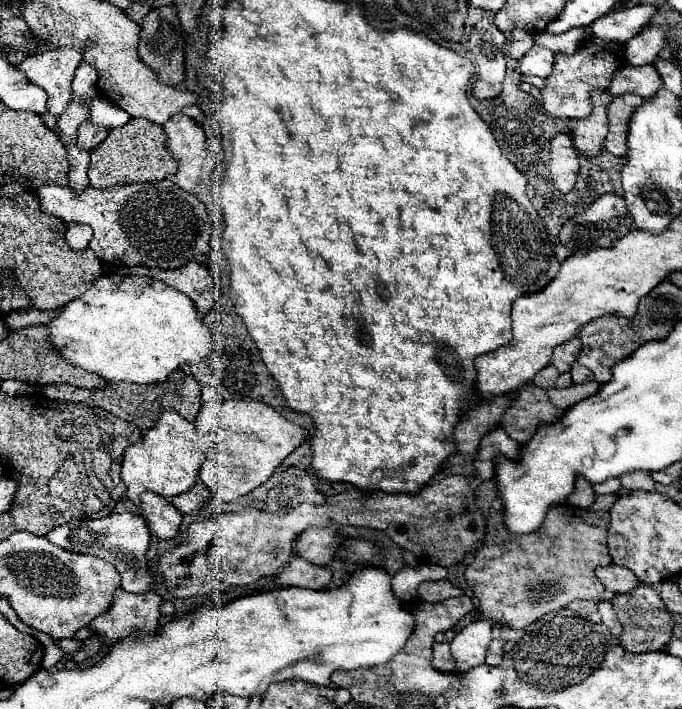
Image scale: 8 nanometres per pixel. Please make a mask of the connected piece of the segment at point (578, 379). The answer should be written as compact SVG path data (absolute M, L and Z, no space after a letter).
M575 363L575 365L571 367L571 375L573 375L573 383L587 383L587 381L593 381L593 373L591 373L587 367L579 365L579 363Z

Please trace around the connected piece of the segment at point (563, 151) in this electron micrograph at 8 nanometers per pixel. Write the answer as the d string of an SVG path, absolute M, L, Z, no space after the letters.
M559 133L551 141L549 173L561 193L569 193L573 189L577 171L579 171L579 155L573 147L573 139L567 133Z

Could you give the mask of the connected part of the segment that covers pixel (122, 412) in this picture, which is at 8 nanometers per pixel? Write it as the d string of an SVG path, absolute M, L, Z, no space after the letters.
M181 369L173 371L165 383L153 383L153 385L137 385L137 383L109 383L103 389L77 389L71 385L47 385L41 389L41 393L49 399L57 401L73 401L73 403L85 403L85 405L97 405L101 409L107 409L109 413L117 415L119 419L125 419L133 425L143 429L153 429L157 423L157 415L161 411L173 411L173 415L183 415L183 419L193 421L201 409L201 385L193 379L193 375L185 375Z

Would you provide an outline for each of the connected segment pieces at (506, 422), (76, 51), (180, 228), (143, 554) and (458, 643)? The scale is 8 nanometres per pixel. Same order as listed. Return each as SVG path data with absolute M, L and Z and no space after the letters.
M525 385L519 391L519 397L505 411L501 427L507 435L519 443L527 443L539 425L555 423L563 413L549 401L547 391L537 385Z
M83 45L83 47L69 47L69 49L59 49L59 47L53 47L53 49L47 49L43 51L43 55L31 55L27 57L25 61L21 61L17 65L19 71L25 73L25 77L29 77L35 85L43 87L49 95L49 113L53 113L55 117L59 117L69 101L71 101L71 81L75 77L75 69L79 67L79 63L83 61L83 51L87 49L89 45Z
M171 179L165 181L149 181L149 183L131 183L131 185L115 185L109 189L97 189L97 187L85 187L83 191L73 191L71 187L59 187L59 185L45 185L39 188L36 192L40 200L41 209L43 212L53 215L61 219L65 223L79 222L89 225L93 229L93 239L89 243L89 249L95 251L95 255L103 261L103 263L121 263L121 265L145 265L145 267L161 267L161 269L177 269L183 267L189 261L197 261L199 257L203 257L209 251L209 241L213 235L213 223L211 217L207 213L207 207L191 193L181 191L179 185L175 185Z
M113 513L103 519L79 519L77 523L65 523L57 529L53 529L47 539L55 543L61 549L67 549L71 553L85 553L93 557L101 557L115 565L115 569L121 575L123 589L129 593L145 593L153 589L155 577L149 571L147 561L147 549L151 541L151 533L143 521L141 515L133 513Z
M477 619L467 623L449 643L451 645L451 653L455 659L455 673L467 673L477 665L485 663L485 655L487 655L487 647L493 639L491 633L493 623L485 621L485 619Z

